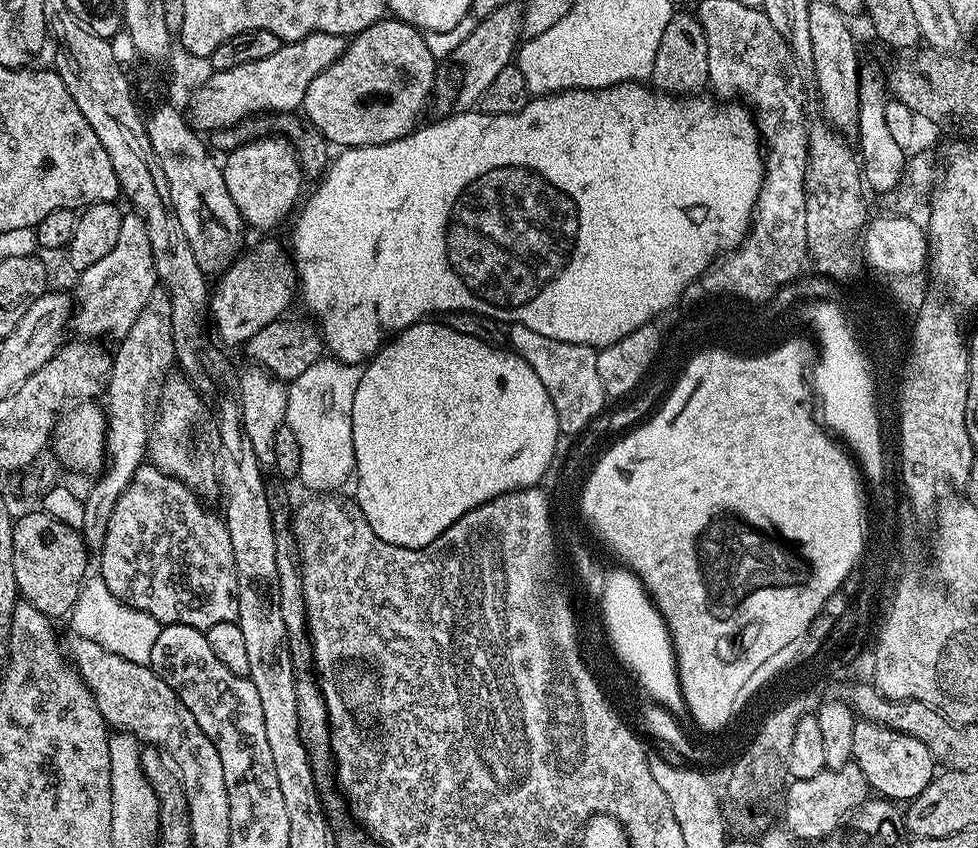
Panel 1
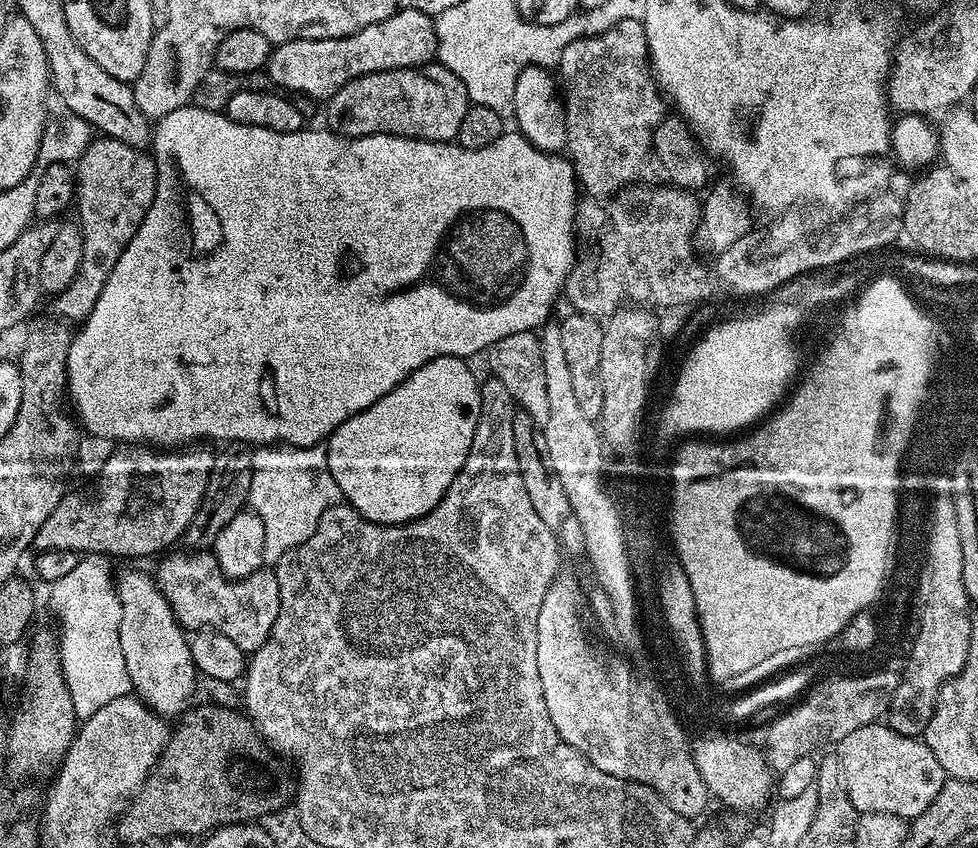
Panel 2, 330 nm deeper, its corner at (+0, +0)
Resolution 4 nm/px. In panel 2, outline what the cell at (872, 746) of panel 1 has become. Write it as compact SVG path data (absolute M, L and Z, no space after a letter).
M884 722L864 725L854 734L846 734L840 740L838 753L846 791L860 814L898 814L911 822L934 802L934 794L942 790L946 779L938 758L934 758L923 739L898 734Z

